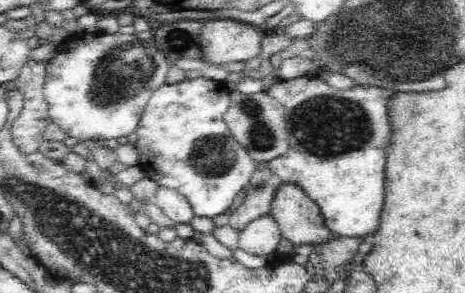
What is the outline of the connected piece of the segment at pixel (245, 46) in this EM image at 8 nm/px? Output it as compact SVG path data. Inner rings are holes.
M213 20L201 27L201 55L215 67L258 60L264 32L257 26L235 20Z

